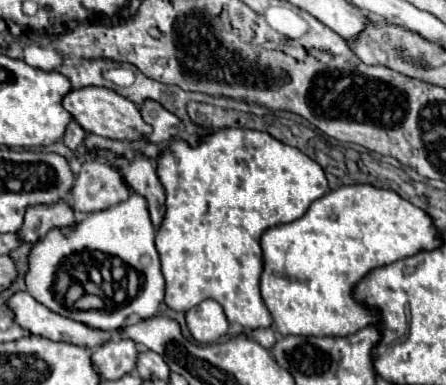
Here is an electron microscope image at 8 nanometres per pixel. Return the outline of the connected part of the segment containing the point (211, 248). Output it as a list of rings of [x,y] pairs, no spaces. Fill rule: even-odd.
[[[217,129],[197,147],[189,147],[185,141],[173,141],[169,149],[171,153],[165,151],[157,157],[157,173],[167,193],[167,217],[155,237],[161,273],[167,283],[165,303],[175,311],[187,313],[201,301],[215,299],[231,323],[239,323],[245,329],[271,327],[273,317],[259,291],[263,273],[259,239],[269,227],[303,217],[315,199],[331,191],[321,165],[299,149],[273,139],[269,133],[249,129]]]

